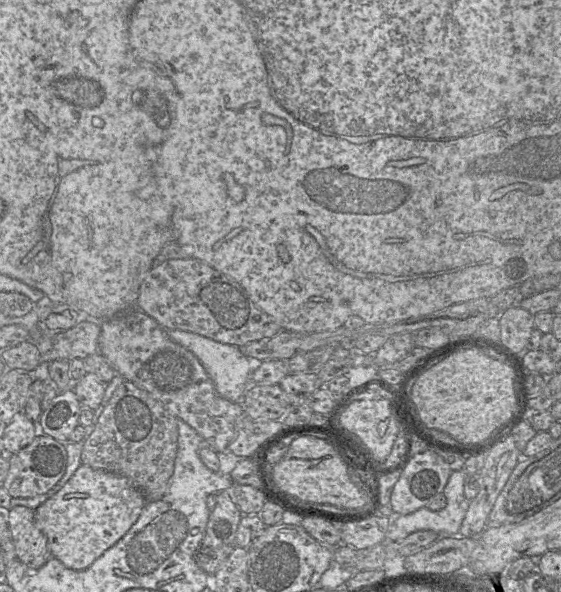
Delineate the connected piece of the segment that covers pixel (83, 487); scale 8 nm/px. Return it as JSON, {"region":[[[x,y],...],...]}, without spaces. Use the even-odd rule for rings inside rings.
{"region":[[[81,464],[56,494],[34,510],[34,515],[37,527],[47,538],[52,557],[67,568],[84,570],[129,531],[138,520],[146,503],[142,493],[129,478]]]}

